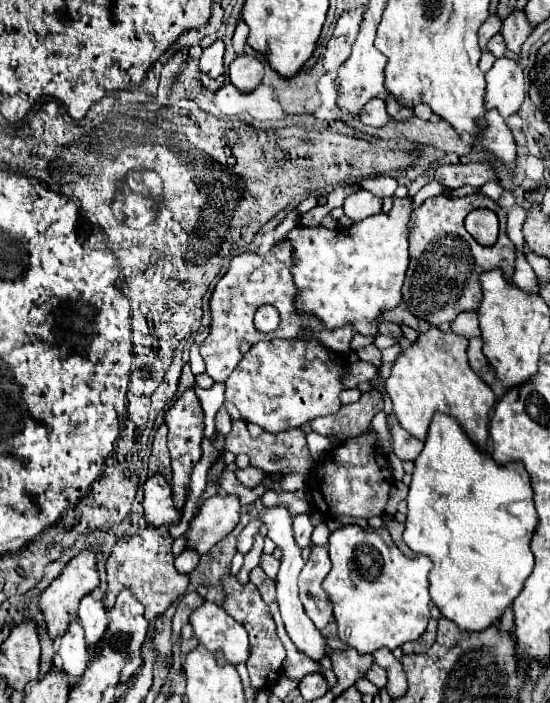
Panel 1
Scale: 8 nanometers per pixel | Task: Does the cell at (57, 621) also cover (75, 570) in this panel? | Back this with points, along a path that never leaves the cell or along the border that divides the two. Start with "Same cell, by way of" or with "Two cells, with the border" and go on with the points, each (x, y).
Same cell, by way of (59, 596)

